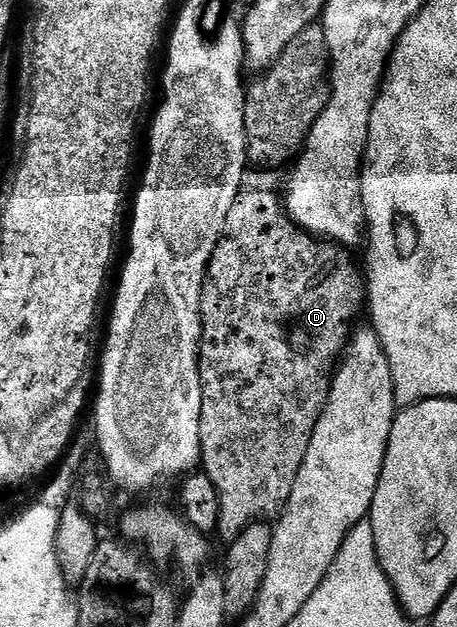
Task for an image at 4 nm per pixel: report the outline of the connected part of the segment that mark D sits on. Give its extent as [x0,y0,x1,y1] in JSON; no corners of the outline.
[199,191,365,542]

